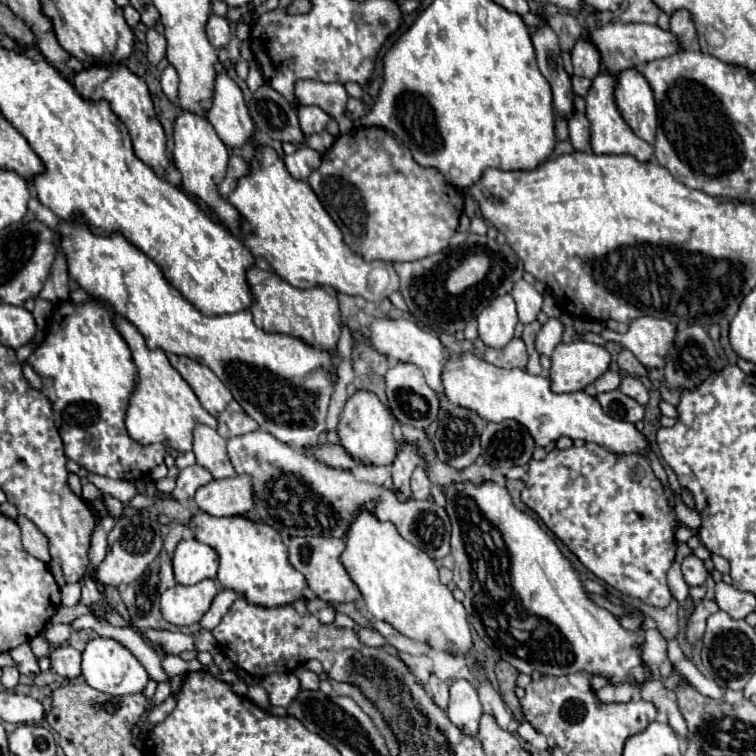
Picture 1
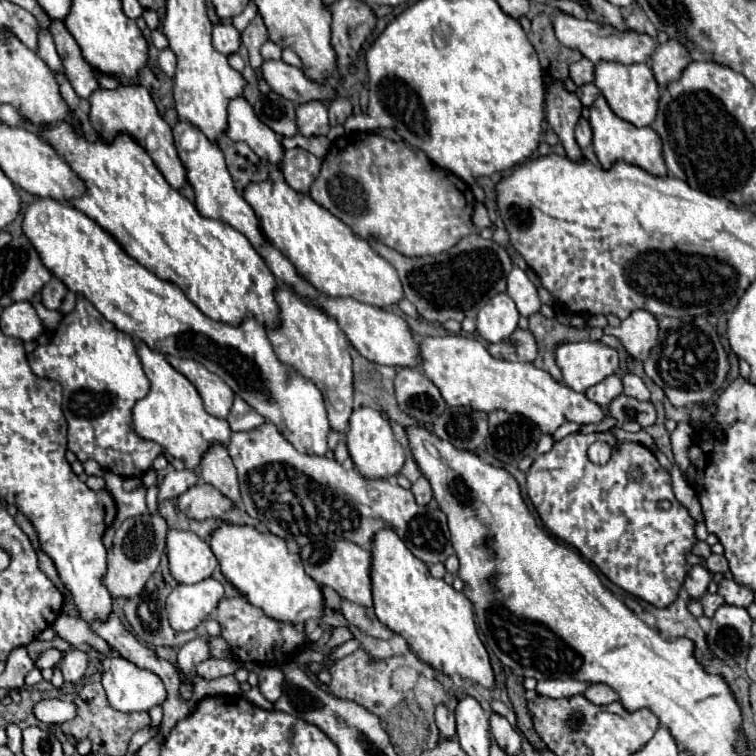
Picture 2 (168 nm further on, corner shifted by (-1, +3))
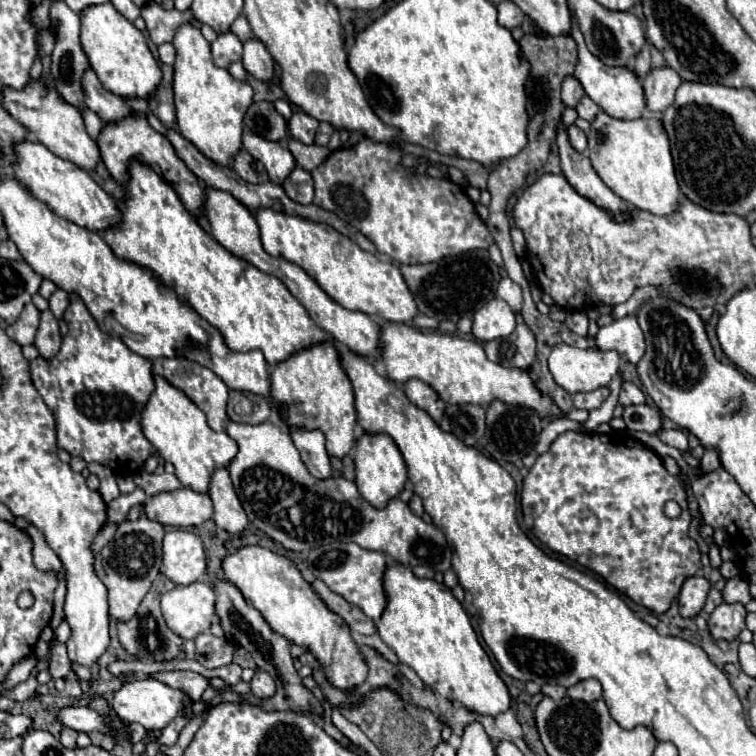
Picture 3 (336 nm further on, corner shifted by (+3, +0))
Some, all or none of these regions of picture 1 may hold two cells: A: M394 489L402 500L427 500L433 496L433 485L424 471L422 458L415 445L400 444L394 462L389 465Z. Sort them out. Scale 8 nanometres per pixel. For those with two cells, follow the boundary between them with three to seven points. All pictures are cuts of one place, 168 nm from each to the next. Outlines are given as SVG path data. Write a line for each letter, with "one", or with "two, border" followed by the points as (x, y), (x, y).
A: two, border (423, 466), (419, 465), (411, 473), (411, 498)

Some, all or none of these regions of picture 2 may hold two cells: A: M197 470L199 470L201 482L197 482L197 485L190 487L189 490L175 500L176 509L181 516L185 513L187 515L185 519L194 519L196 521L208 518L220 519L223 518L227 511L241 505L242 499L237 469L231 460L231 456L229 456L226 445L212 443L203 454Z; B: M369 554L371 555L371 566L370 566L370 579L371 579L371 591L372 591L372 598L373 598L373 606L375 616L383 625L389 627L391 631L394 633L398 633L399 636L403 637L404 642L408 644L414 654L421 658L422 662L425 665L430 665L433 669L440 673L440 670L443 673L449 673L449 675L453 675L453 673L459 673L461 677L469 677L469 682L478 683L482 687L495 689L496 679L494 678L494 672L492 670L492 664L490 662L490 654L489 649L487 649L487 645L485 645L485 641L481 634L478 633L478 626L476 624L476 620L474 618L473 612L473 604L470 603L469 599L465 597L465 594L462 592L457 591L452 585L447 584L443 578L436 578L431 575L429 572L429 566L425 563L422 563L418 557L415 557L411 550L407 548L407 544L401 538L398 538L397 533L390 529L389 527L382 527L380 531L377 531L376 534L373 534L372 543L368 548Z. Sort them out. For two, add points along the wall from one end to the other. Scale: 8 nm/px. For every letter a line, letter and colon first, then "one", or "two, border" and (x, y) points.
A: two, border (201, 482), (208, 482), (215, 486), (236, 505)
B: one

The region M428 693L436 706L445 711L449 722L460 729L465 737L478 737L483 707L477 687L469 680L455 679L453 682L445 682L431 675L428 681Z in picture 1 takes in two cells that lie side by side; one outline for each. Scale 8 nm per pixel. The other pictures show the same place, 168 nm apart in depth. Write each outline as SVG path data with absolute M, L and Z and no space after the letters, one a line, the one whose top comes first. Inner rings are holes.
M431 675L428 681L428 693L442 711L447 711L449 706L449 685L449 681L442 681L435 675Z
M457 680L449 685L449 706L445 711L453 726L460 729L465 737L478 737L479 722L483 715L483 707L479 699L477 687L469 680Z

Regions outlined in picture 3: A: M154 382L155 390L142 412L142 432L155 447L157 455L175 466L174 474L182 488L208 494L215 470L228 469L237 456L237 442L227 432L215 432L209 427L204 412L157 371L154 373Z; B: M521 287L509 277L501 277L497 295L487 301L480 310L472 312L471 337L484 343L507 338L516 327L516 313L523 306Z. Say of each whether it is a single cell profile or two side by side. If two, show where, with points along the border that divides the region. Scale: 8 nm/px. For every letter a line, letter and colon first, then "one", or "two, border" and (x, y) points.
A: one
B: two, border (496, 297), (500, 297), (515, 313)

